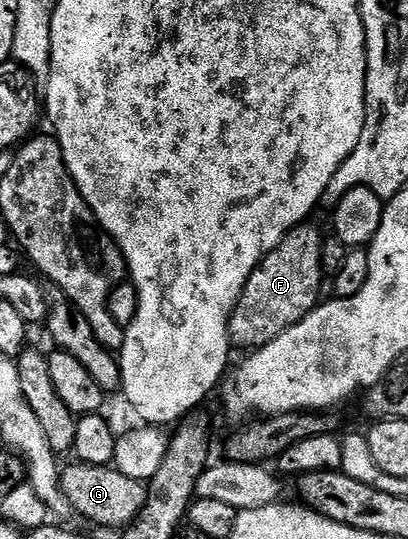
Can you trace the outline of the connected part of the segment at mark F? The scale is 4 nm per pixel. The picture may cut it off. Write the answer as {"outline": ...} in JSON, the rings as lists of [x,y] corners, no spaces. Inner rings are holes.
{"outline":[[[306,222],[289,231],[251,274],[241,300],[229,316],[229,343],[234,349],[256,350],[267,346],[279,334],[291,330],[322,299],[323,233],[311,225]]]}

